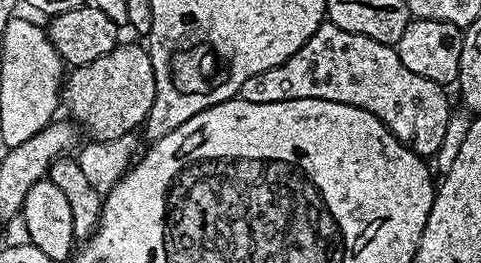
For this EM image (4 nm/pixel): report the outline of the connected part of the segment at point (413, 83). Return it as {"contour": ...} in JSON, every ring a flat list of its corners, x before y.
{"contour":[[324,21,281,65,269,69,265,73,257,73,257,77,249,77,245,85,241,85,238,98,254,103,276,103,277,101,289,101,290,99,324,99,325,101,337,101,348,103,354,107,363,107,369,113,373,113,393,134,413,149,418,155,434,157,441,148,442,138,445,136,445,127,453,112,453,105,447,100,444,84,429,81,429,77,417,77,413,69,405,69,398,50,390,43,373,41,364,35,349,33,329,21]]}

